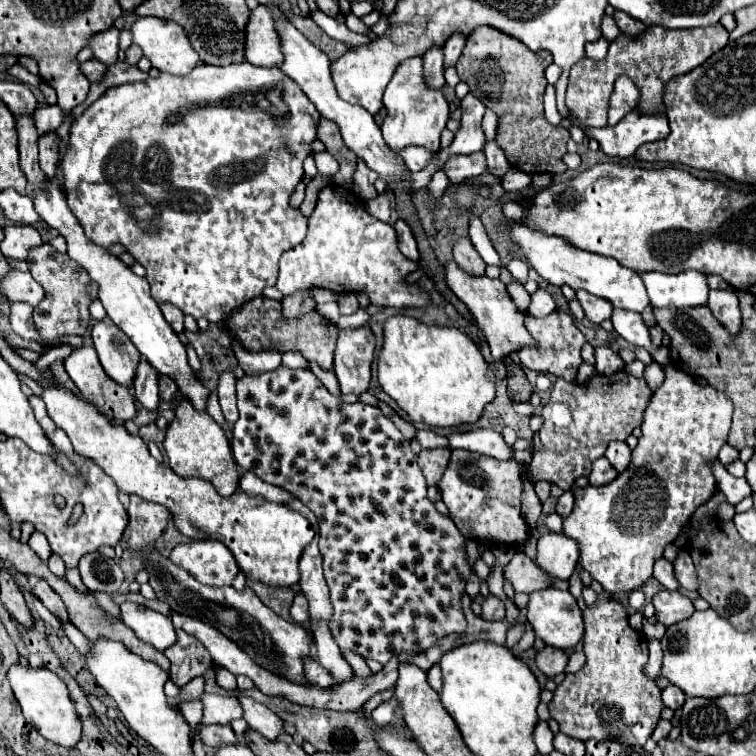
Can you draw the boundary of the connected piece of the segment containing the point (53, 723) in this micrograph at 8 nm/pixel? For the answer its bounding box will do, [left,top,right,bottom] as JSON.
[8,664,82,748]

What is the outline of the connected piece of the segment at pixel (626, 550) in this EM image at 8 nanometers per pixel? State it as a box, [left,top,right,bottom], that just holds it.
[564,366,732,594]

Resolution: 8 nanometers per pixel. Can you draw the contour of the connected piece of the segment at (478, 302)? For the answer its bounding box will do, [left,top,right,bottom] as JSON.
[444,260,534,360]

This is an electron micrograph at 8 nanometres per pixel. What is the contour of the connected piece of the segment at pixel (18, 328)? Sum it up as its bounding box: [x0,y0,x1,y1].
[10,304,40,342]

